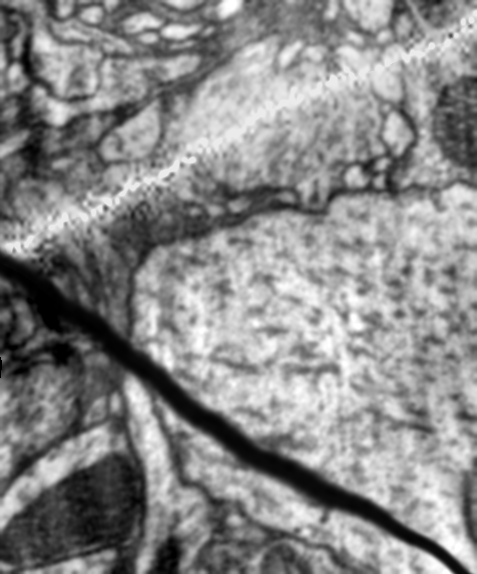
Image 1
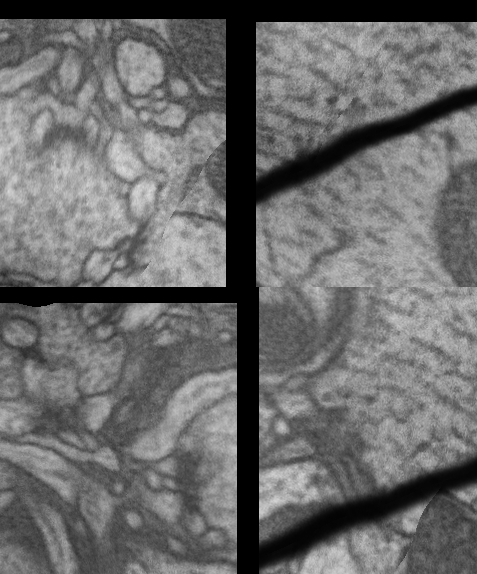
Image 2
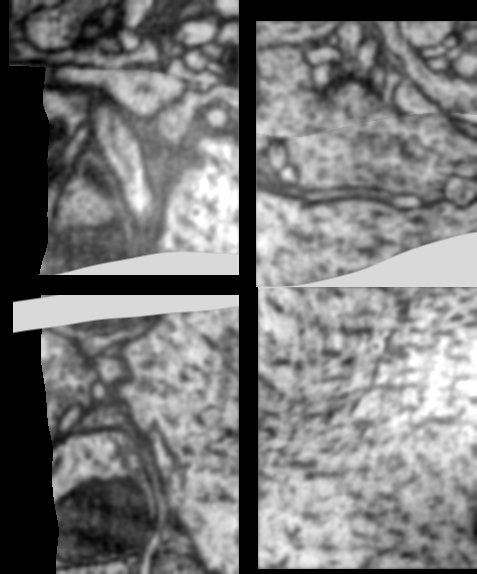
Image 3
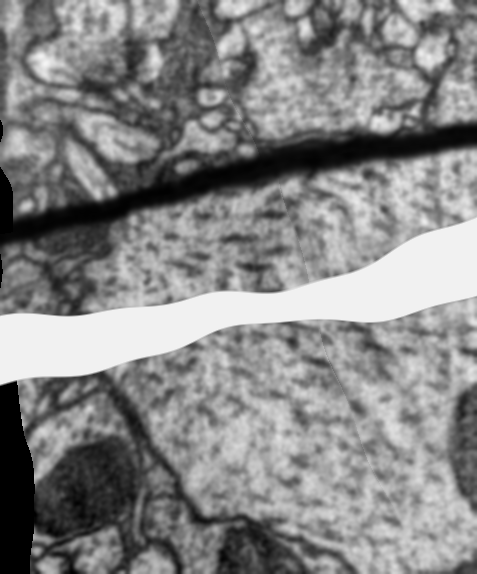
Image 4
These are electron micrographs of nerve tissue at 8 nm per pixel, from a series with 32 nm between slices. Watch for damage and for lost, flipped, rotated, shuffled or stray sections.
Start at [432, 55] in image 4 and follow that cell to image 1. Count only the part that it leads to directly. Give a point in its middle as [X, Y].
[398, 133]

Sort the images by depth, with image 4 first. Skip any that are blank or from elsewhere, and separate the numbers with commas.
4, 3, 2, 1

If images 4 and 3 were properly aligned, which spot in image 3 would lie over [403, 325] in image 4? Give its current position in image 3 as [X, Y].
[439, 389]

